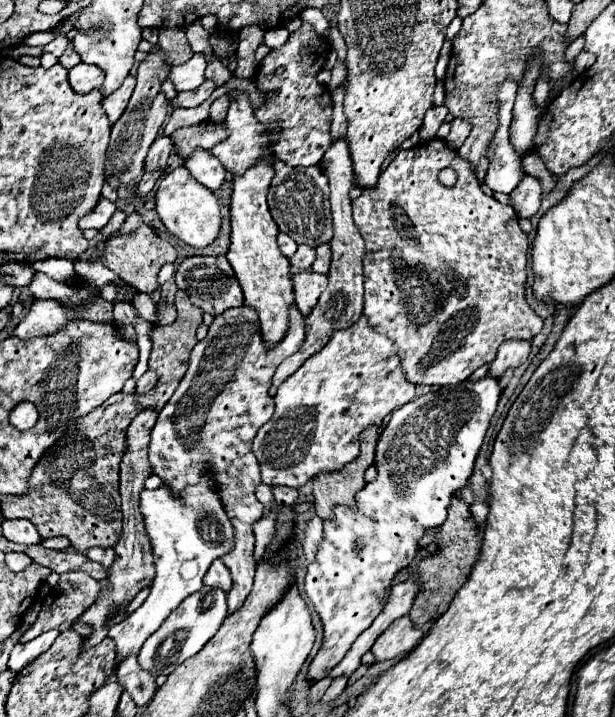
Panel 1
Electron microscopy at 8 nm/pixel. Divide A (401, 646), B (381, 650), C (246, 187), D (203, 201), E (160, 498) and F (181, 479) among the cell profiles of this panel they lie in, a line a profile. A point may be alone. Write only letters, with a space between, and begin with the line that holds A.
A B
C
D
E
F

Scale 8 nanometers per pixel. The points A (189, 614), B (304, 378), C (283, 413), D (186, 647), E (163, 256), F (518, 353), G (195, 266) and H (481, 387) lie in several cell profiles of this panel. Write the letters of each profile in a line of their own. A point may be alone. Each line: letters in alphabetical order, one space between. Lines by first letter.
A D
B C
E
F
G
H

